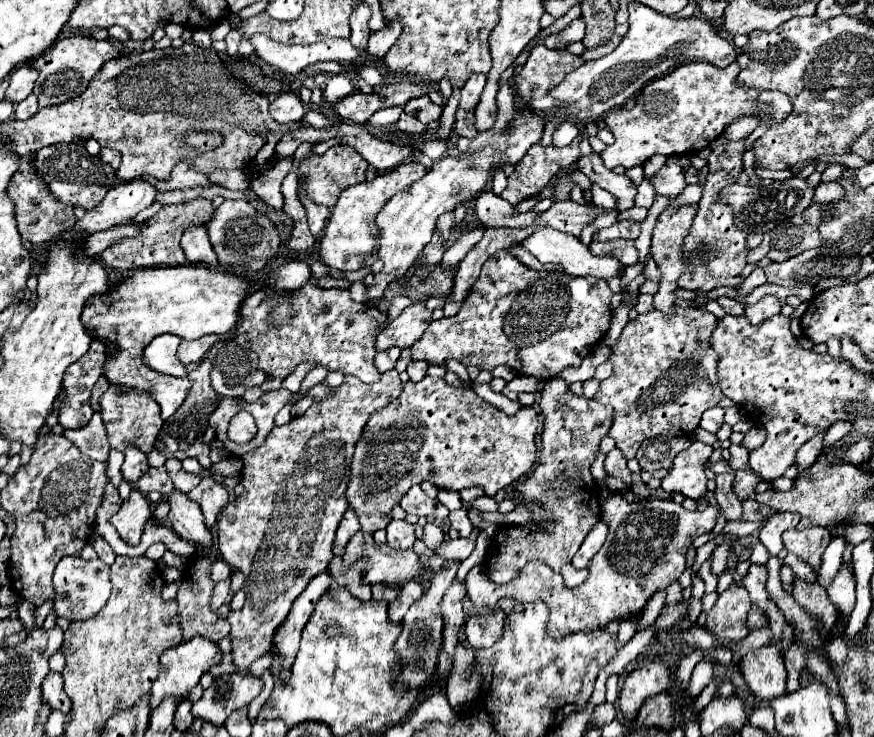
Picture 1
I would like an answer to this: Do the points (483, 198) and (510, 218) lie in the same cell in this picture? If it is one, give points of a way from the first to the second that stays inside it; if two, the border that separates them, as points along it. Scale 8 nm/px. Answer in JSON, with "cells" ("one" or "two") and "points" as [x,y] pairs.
{"cells":"one","points":[[495,210],[507,220]]}

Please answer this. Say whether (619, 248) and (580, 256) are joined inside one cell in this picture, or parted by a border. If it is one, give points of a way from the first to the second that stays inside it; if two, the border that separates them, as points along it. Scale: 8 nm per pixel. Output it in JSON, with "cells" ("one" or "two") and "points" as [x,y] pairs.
{"cells":"two","points":[[588,247],[596,257],[603,257],[605,254],[615,257],[620,262],[620,265],[623,265],[623,268]]}

